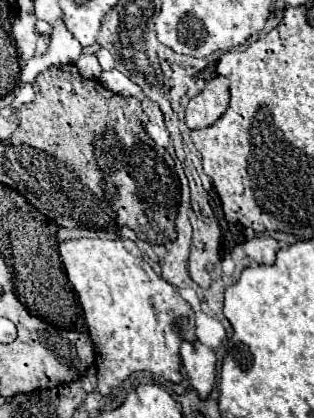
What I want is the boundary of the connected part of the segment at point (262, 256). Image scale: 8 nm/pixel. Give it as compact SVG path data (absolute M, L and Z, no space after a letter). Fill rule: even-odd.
M252 237L242 245L244 253L254 259L256 263L264 263L264 265L272 265L276 259L276 251L278 251L278 241L272 237Z

